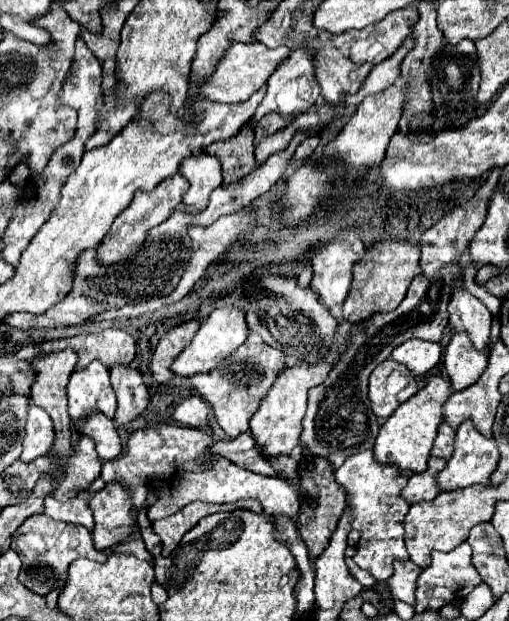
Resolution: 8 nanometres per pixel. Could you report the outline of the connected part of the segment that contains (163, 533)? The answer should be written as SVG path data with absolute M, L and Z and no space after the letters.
M241 499L237 503L223 503L223 505L209 505L209 503L189 503L187 507L183 507L181 511L177 511L175 515L163 519L163 521L155 521L153 523L153 531L161 537L163 557L169 557L171 551L179 545L181 537L199 523L201 517L217 513L217 511L233 511L233 509L251 509L251 511L261 511L261 505L257 503L257 499Z

